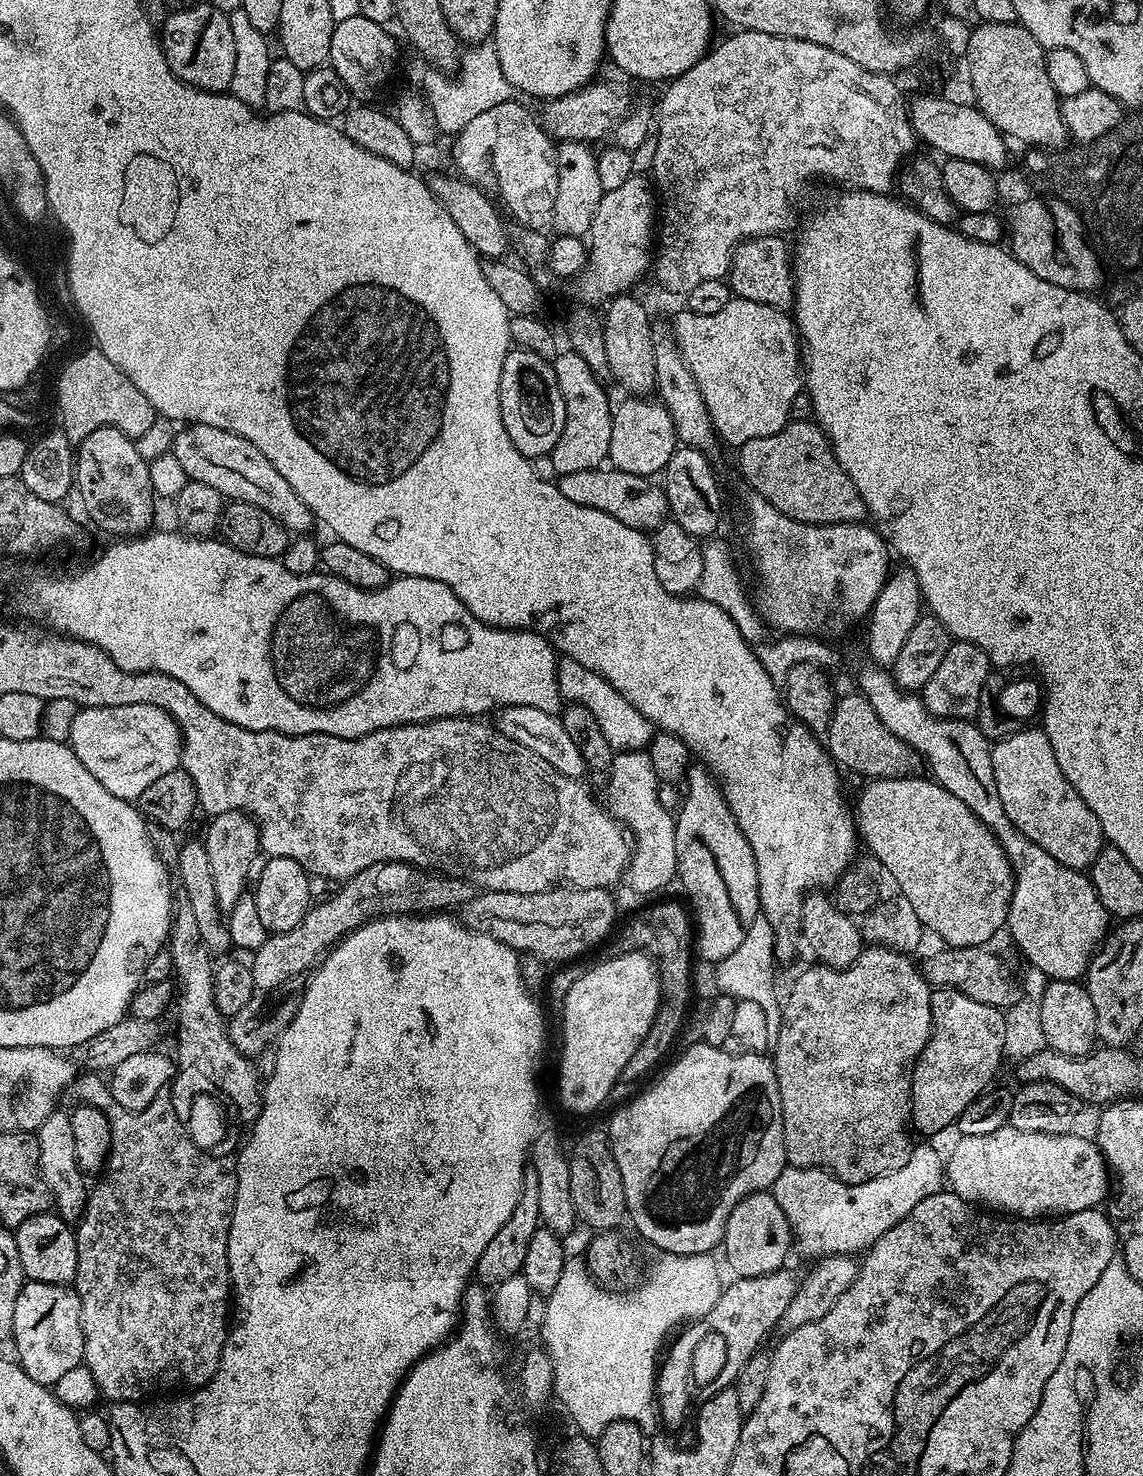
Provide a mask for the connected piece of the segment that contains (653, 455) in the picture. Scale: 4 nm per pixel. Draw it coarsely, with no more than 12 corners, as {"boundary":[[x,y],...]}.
{"boundary":[[632,394],[612,414],[608,460],[655,477],[676,453],[659,399]]}

